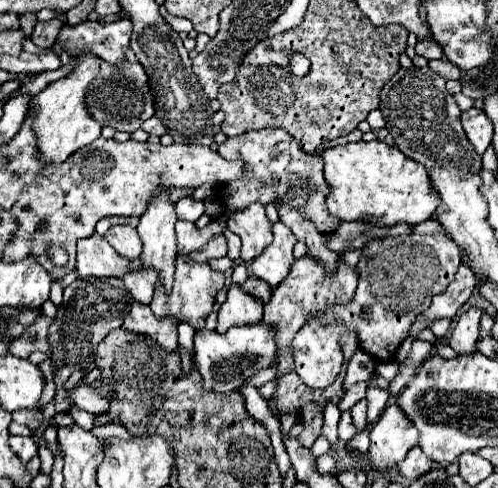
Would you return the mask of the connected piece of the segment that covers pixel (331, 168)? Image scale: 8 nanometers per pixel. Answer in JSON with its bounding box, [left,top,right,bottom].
[322,141,438,227]

